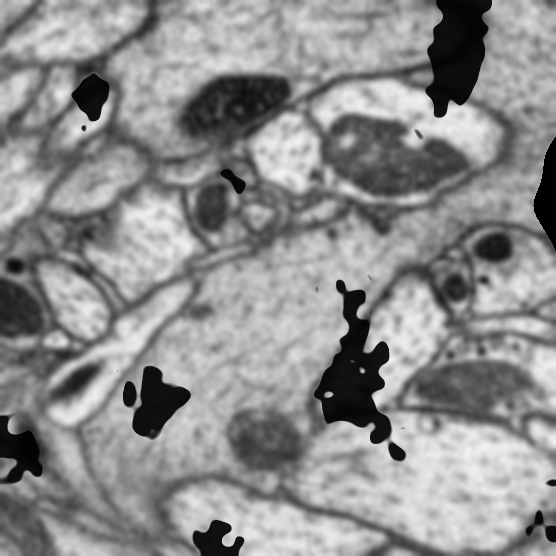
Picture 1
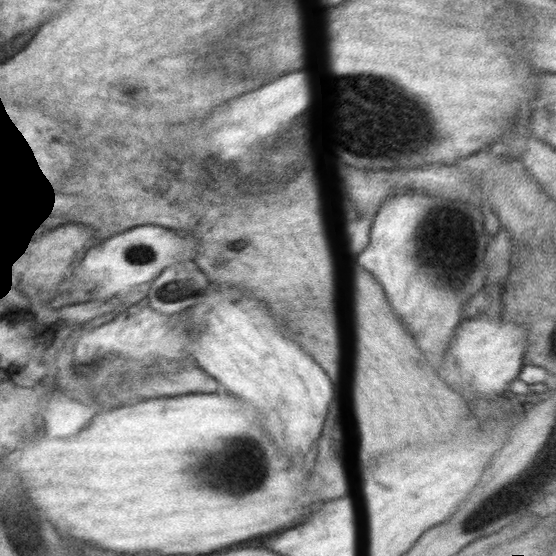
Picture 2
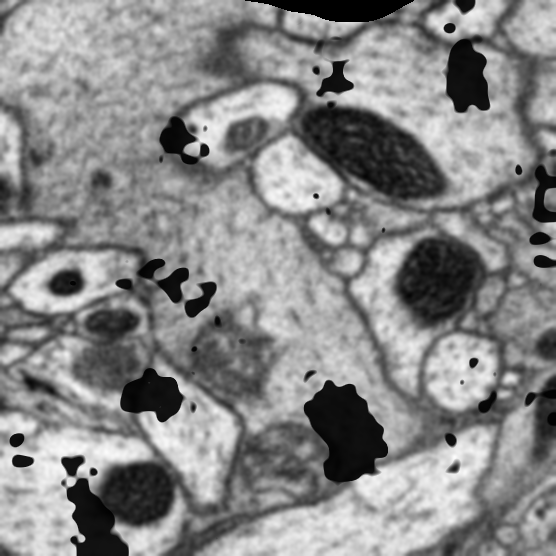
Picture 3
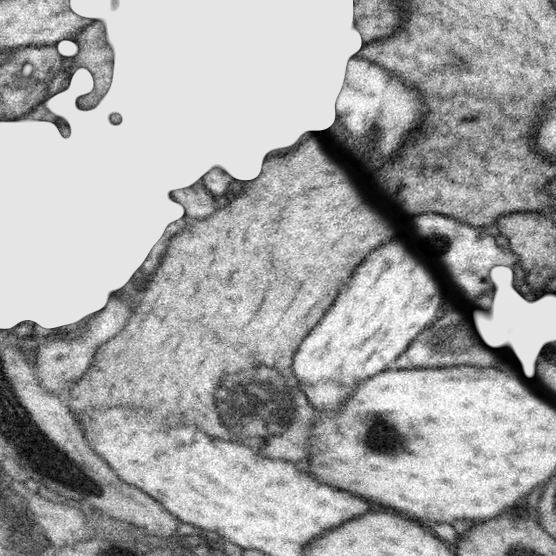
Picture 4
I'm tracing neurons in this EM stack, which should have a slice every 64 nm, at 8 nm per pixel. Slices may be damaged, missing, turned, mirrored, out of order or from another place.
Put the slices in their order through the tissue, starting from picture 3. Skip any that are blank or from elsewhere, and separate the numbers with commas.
3, 2, 4, 1

